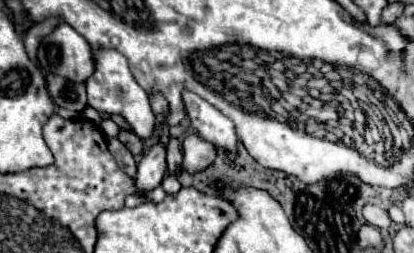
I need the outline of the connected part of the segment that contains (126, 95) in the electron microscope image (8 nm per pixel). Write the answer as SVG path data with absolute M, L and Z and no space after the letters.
M114 49L94 51L94 57L96 57L96 73L86 81L88 105L94 107L100 113L110 113L110 115L118 113L118 115L122 115L140 139L150 139L156 131L156 115L150 107L150 99L148 99L146 91L134 79L126 57L118 51L114 51Z

